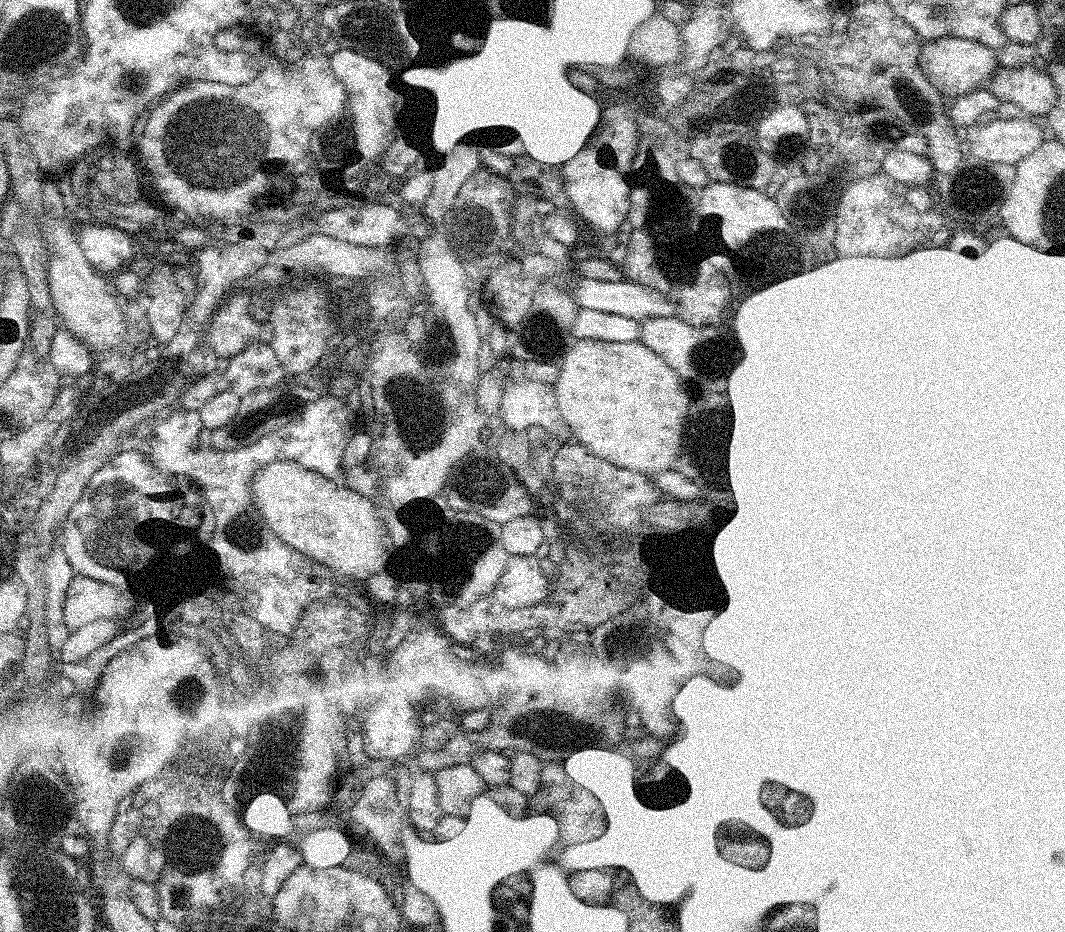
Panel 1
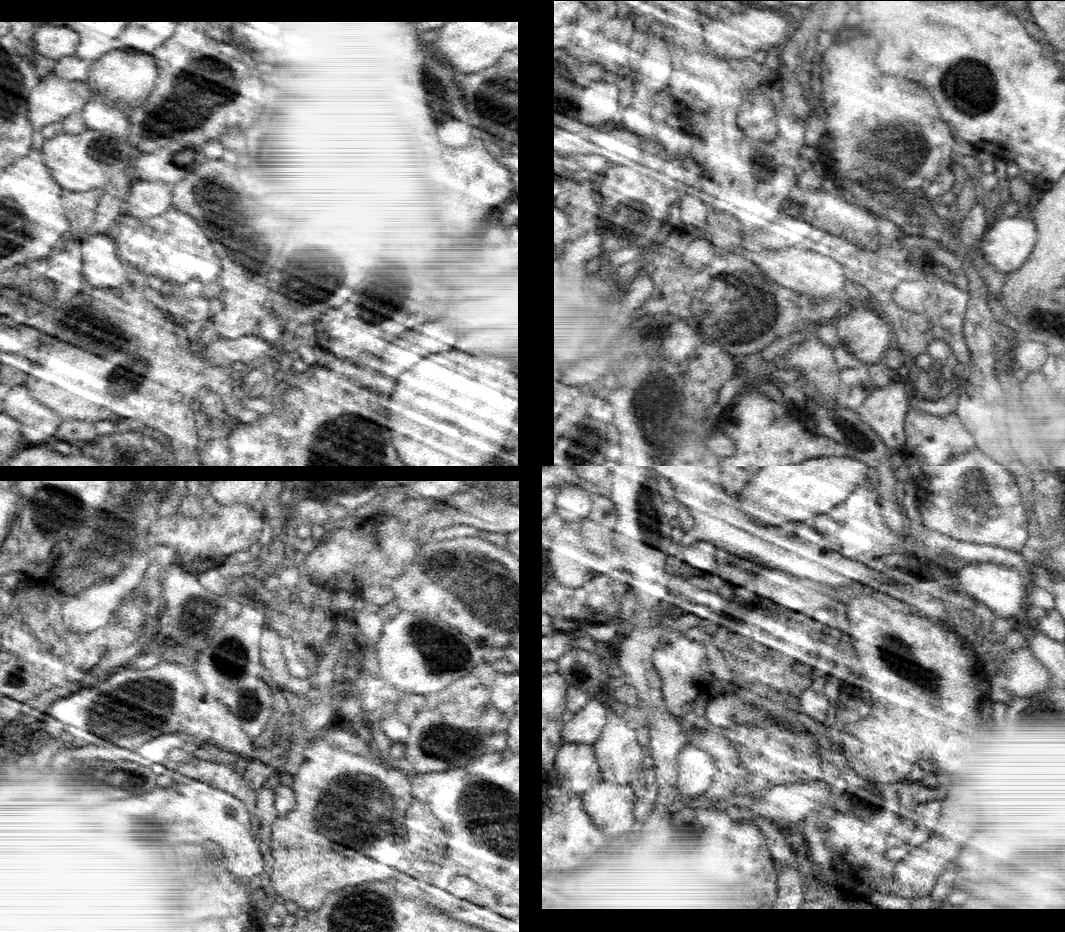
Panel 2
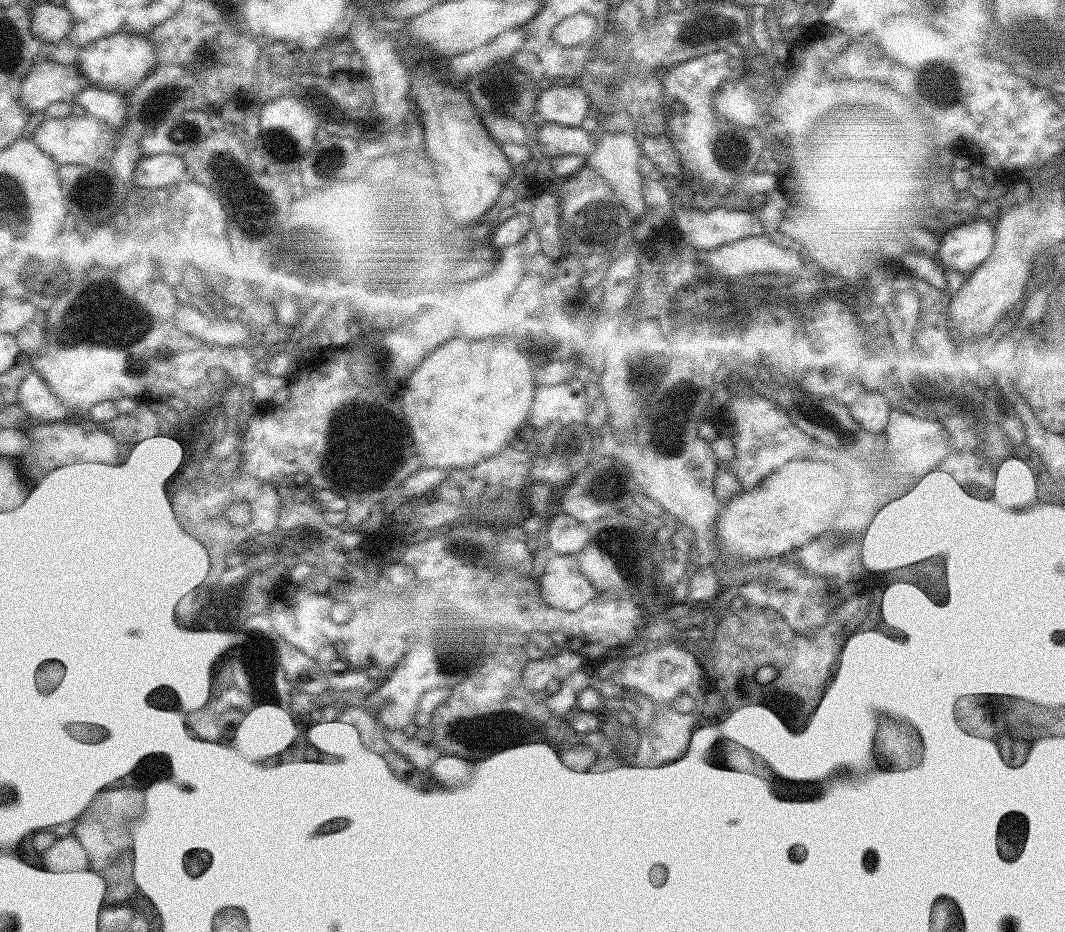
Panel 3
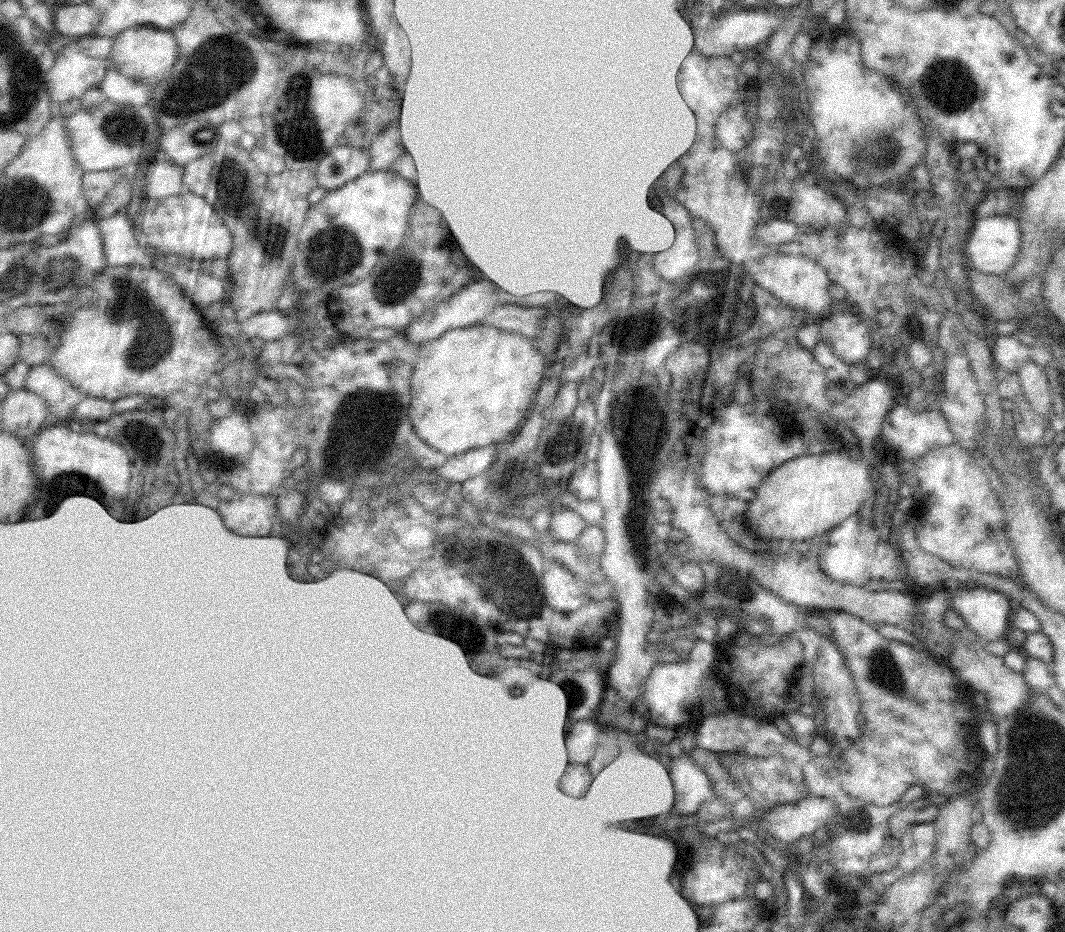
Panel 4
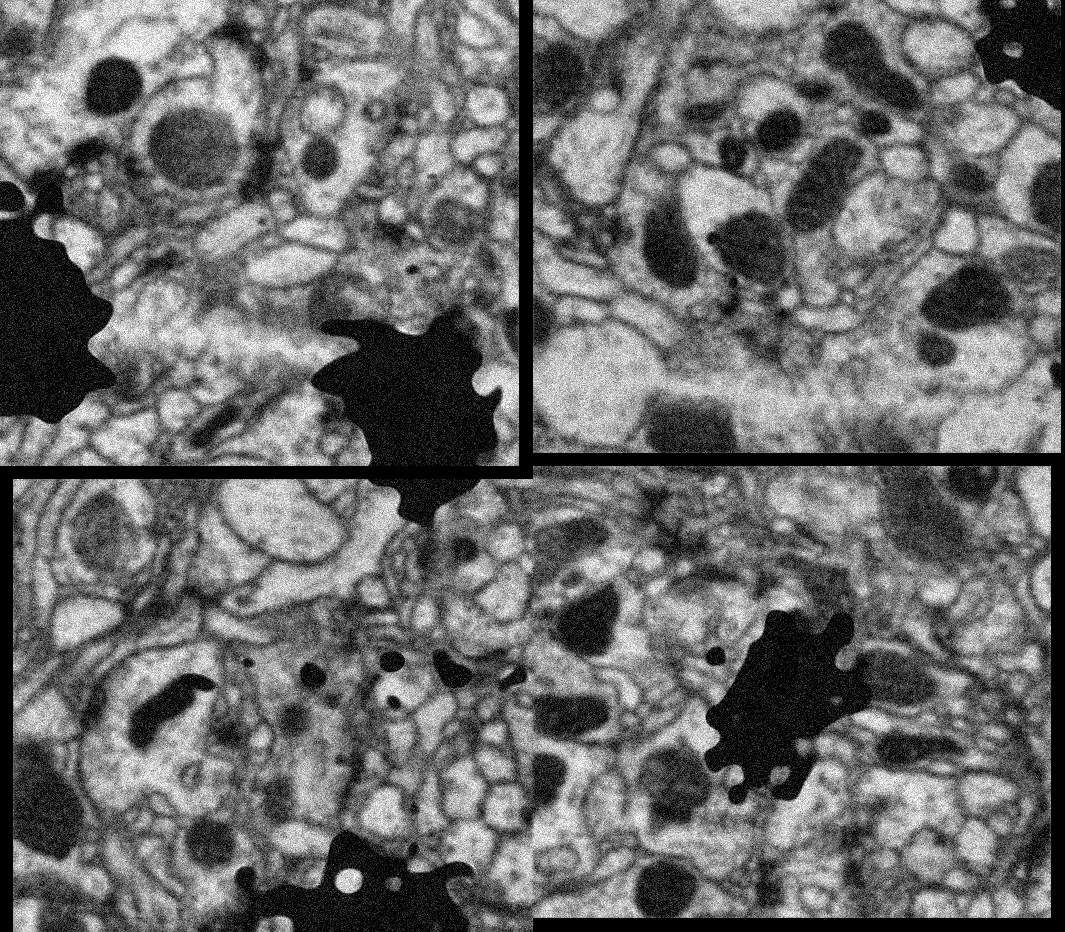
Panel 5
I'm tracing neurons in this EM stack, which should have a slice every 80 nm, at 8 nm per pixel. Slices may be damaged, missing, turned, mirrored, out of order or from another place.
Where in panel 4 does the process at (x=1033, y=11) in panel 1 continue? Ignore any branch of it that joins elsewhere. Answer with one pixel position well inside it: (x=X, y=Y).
(x=79, y=20)

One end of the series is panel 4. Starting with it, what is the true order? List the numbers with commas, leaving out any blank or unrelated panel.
4, 2, 5, 3, 1

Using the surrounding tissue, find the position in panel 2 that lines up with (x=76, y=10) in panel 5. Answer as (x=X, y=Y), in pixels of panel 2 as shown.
(x=1006, y=11)

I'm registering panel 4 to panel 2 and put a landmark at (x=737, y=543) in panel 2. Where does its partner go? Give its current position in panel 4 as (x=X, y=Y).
(x=728, y=567)

